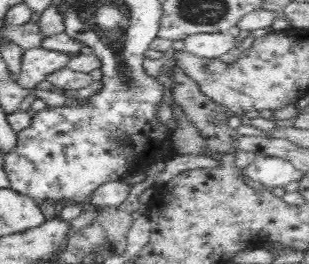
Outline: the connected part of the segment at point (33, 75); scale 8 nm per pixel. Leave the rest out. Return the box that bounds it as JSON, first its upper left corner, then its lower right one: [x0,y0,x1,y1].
[17,46,71,89]

